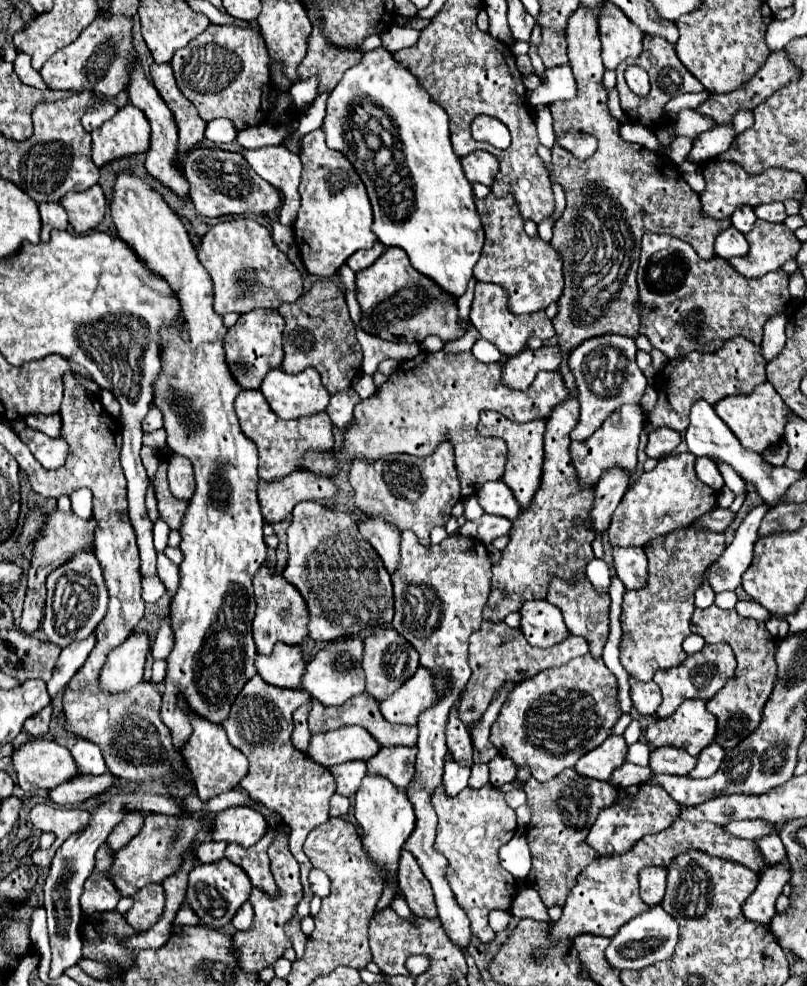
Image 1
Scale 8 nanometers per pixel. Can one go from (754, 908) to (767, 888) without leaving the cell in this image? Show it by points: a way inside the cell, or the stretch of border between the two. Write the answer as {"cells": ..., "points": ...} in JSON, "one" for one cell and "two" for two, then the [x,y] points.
{"cells":"one","points":[[757,898]]}

